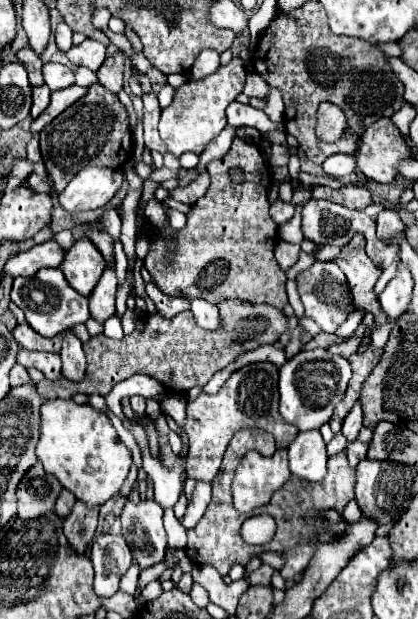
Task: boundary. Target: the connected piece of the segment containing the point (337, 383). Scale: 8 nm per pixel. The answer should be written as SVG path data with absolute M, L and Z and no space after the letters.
M313 348L295 354L279 370L279 394L281 406L279 412L283 418L297 426L299 430L321 428L333 416L333 408L345 396L347 382L351 378L351 366L343 356L331 354L327 348Z

